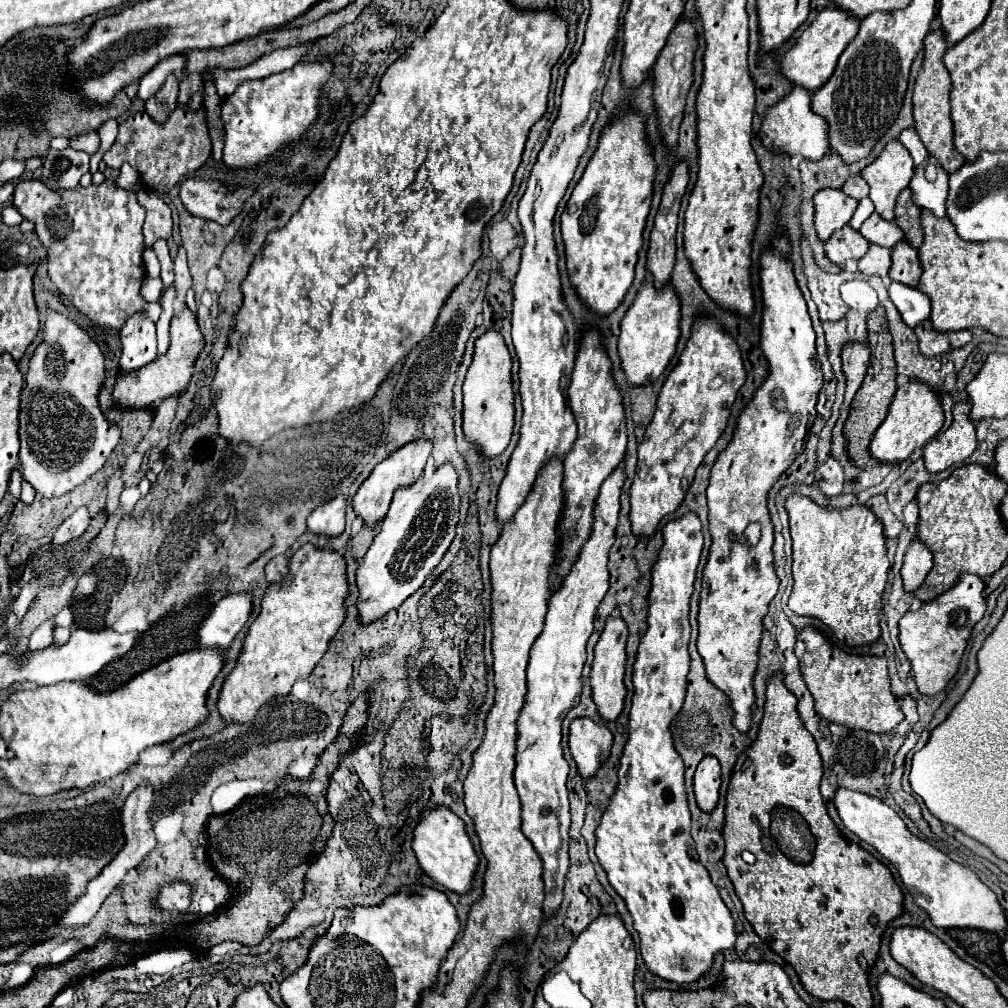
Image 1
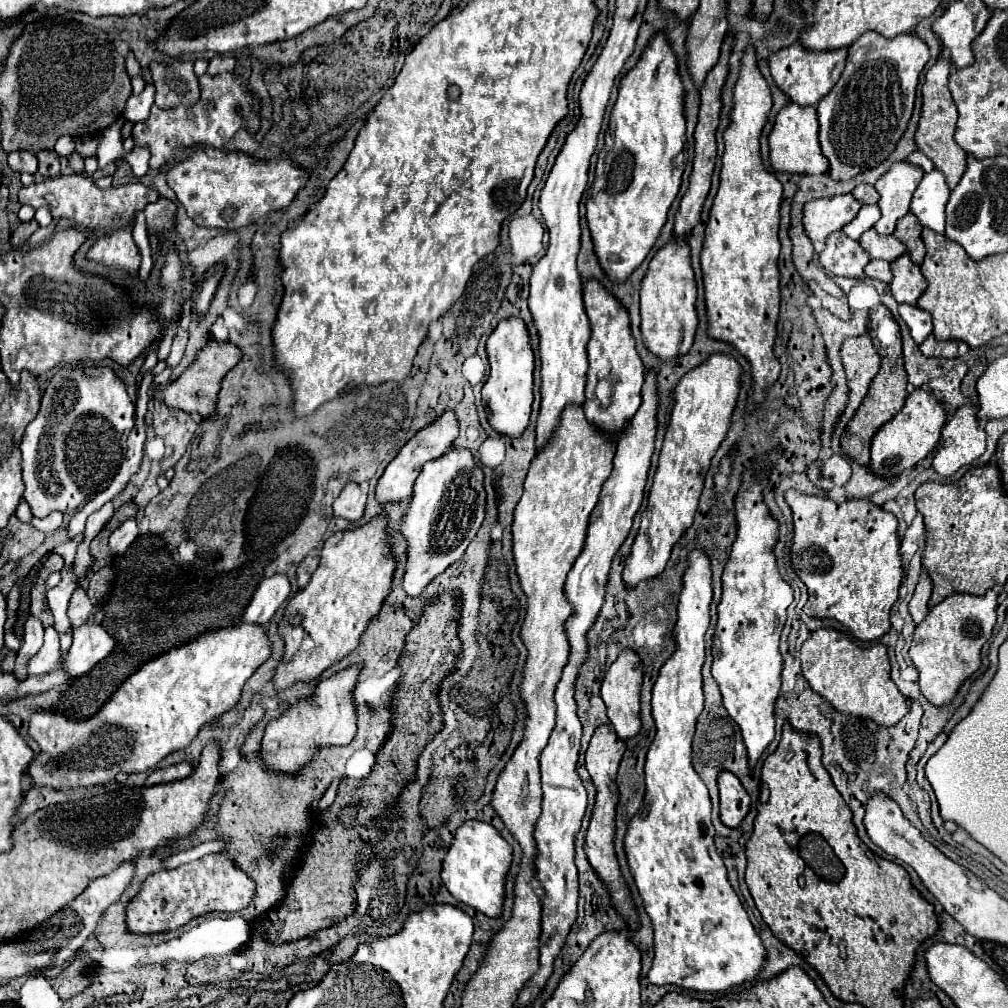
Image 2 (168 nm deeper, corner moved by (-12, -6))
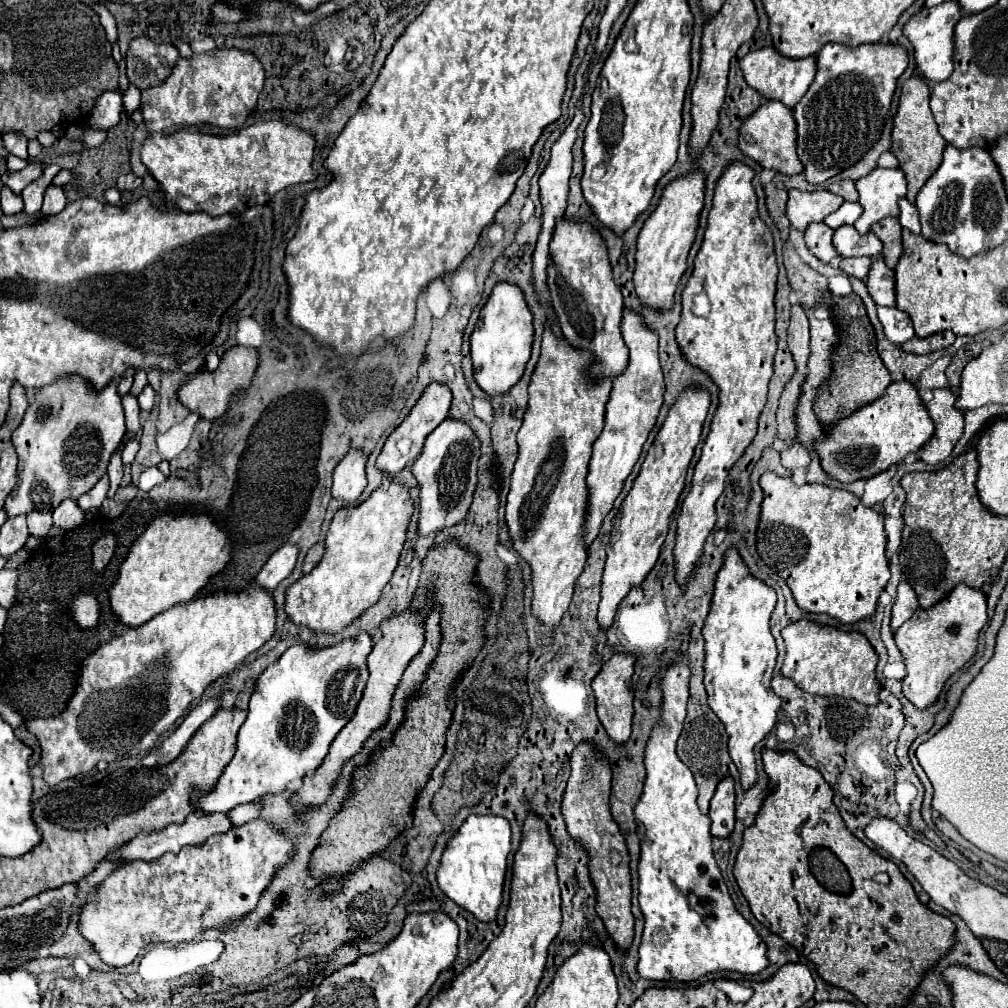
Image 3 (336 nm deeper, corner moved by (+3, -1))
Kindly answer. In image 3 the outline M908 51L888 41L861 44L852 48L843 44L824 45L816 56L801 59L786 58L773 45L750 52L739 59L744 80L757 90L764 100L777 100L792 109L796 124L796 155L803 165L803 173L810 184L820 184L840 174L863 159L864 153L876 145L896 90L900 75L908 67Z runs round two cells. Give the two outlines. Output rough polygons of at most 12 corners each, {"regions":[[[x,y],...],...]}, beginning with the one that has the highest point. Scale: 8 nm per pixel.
{"regions":[[[824,45],[792,109],[810,184],[876,145],[908,51]],[[773,45],[739,59],[764,100],[790,109],[816,74],[816,56],[786,58]]]}

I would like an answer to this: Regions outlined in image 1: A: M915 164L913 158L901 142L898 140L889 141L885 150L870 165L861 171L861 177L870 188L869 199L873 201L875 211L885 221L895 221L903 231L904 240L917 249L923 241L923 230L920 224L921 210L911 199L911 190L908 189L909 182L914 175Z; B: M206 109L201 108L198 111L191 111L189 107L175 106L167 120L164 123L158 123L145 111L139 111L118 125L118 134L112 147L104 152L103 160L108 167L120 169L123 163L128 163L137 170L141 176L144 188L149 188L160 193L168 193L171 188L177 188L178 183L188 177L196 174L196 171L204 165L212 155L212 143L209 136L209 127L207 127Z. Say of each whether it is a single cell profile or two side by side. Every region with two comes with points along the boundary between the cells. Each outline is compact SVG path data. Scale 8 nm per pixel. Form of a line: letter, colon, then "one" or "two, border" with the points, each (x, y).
A: two, border (907, 188), (895, 199), (894, 219)
B: one

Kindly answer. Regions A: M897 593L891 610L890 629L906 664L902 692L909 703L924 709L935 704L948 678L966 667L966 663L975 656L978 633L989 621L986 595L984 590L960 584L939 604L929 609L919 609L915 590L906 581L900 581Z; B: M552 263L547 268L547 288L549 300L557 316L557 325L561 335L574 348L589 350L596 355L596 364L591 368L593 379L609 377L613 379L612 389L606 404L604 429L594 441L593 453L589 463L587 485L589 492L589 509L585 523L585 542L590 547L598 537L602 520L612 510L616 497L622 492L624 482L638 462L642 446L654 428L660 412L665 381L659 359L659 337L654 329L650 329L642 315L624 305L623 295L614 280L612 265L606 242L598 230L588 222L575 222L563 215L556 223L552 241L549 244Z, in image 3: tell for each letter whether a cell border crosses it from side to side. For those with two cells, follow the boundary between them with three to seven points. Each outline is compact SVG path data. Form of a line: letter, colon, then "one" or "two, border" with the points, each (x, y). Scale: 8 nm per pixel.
A: two, border (919, 609), (906, 621), (894, 633)
B: two, border (625, 305), (619, 329), (628, 350), (627, 360), (613, 379)

